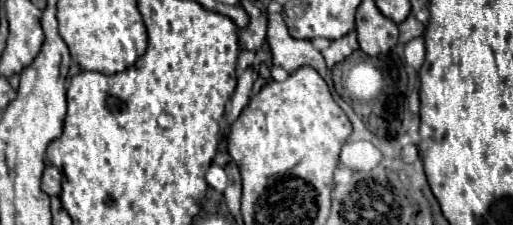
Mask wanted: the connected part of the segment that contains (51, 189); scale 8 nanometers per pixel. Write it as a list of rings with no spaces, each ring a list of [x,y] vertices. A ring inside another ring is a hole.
[[[47,165],[43,171],[43,179],[41,179],[41,187],[47,195],[59,195],[61,193],[61,171],[53,165]]]

